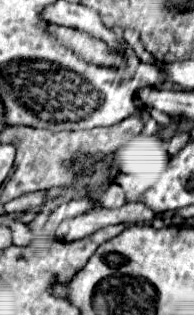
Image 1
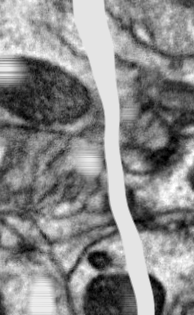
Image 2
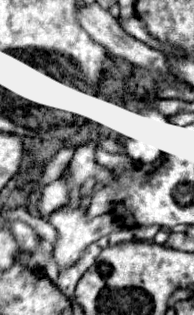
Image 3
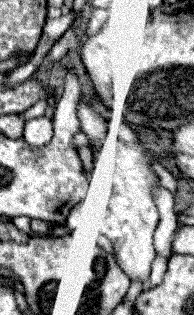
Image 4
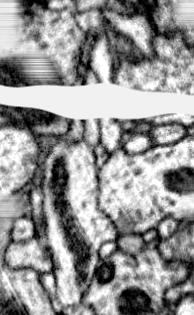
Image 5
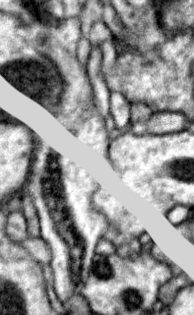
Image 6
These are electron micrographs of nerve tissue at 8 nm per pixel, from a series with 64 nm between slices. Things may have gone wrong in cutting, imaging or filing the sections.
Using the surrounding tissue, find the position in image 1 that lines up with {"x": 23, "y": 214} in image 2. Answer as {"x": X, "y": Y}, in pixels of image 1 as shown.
{"x": 36, "y": 213}

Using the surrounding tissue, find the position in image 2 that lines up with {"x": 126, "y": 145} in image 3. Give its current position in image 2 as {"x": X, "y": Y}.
{"x": 135, "y": 134}

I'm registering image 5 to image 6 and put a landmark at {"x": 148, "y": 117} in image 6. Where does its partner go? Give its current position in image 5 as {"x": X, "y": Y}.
{"x": 140, "y": 135}

